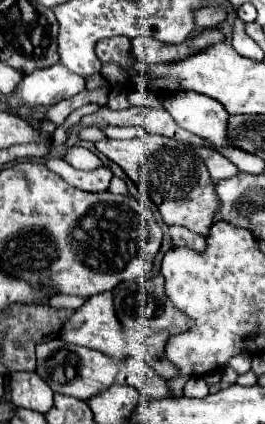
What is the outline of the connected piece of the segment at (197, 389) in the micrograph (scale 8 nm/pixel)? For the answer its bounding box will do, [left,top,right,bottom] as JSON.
[185,378,209,398]

